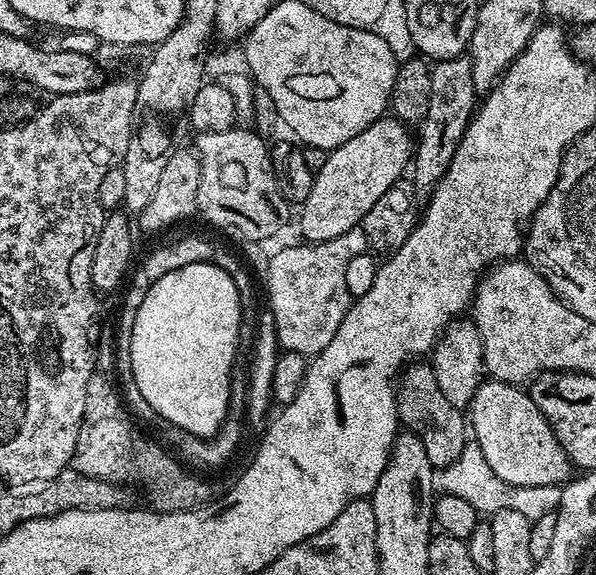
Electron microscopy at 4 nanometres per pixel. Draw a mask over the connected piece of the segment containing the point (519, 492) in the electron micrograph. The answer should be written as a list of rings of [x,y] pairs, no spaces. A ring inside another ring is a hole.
[[[468,443],[457,459],[435,472],[434,488],[439,494],[463,497],[479,515],[492,515],[496,511],[519,511],[520,515],[531,522],[555,512],[562,495],[561,488],[556,485],[520,487],[504,483],[504,479],[500,479],[500,475],[496,475],[492,467],[488,467],[488,459],[484,459],[477,443]]]

